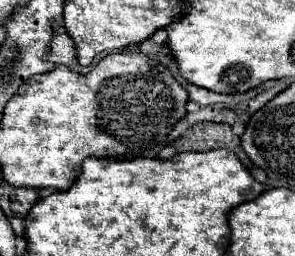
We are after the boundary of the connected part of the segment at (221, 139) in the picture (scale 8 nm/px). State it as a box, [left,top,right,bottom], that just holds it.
[159,123,251,169]

